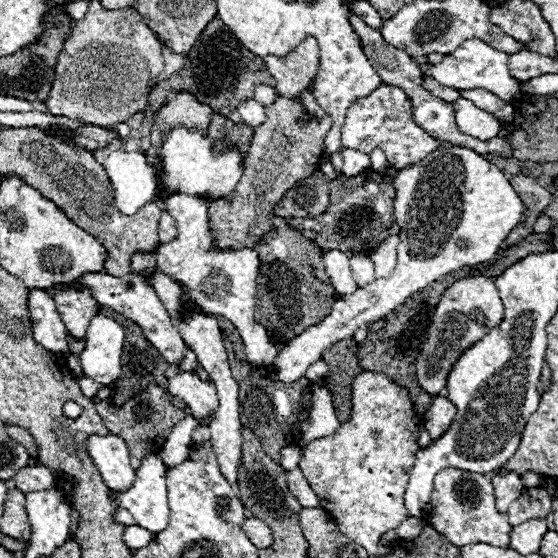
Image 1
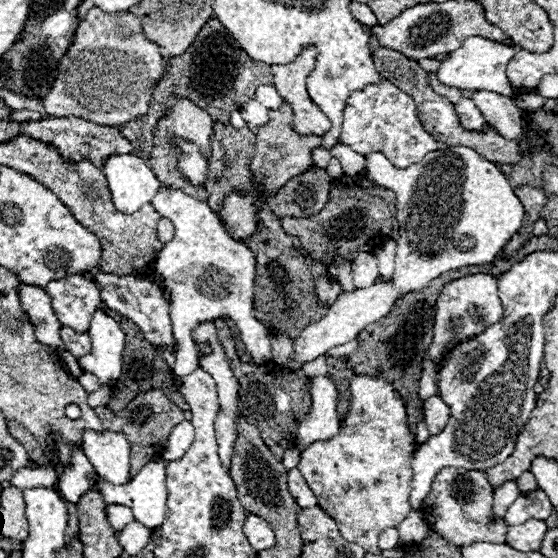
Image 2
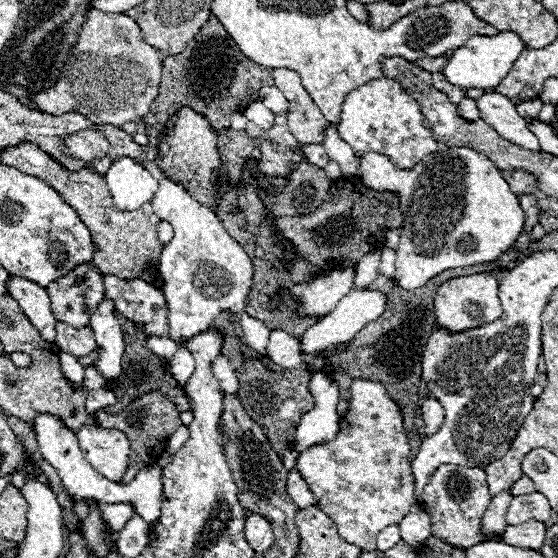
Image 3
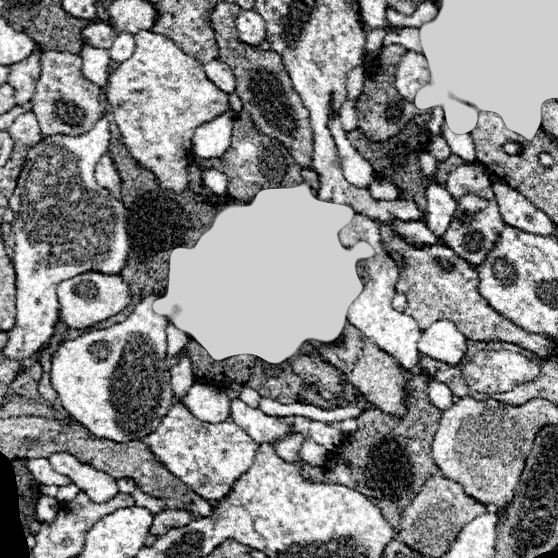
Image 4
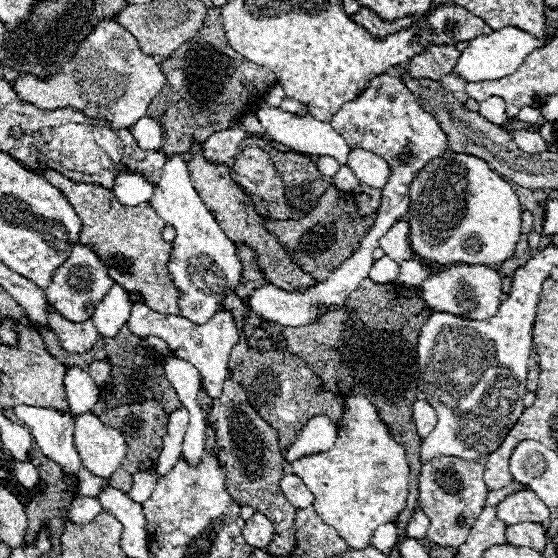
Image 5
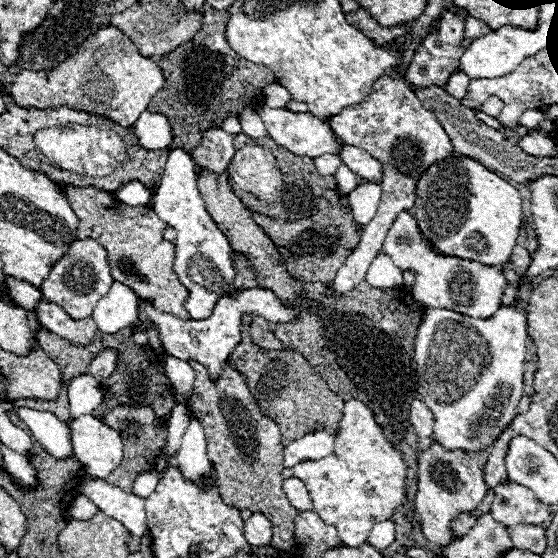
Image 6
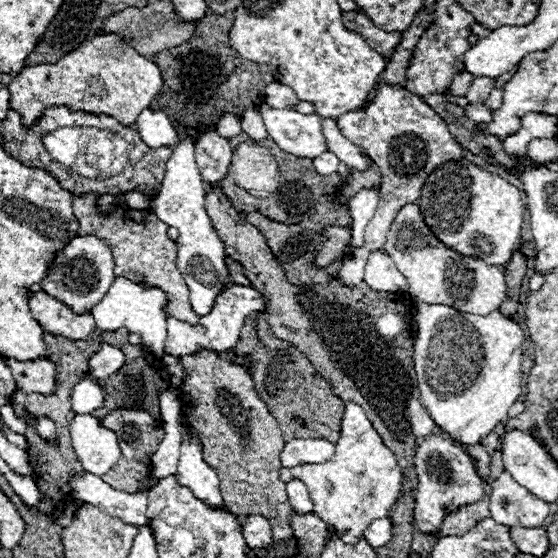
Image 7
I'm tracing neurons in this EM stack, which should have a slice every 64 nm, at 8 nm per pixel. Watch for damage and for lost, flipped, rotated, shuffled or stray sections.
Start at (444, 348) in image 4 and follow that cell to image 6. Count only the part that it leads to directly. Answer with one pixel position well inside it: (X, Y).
(134, 194)

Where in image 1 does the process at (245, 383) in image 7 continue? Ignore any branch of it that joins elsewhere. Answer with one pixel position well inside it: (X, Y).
(263, 486)

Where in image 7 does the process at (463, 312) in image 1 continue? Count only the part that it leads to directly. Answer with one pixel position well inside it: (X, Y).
(437, 276)

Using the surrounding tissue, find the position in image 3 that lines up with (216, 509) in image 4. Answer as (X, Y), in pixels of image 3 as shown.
(385, 66)

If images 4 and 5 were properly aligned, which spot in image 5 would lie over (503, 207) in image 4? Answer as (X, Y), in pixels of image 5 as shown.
(45, 306)

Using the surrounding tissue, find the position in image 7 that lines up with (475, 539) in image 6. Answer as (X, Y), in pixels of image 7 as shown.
(475, 539)

